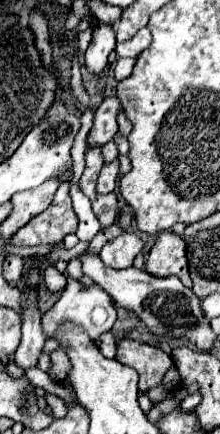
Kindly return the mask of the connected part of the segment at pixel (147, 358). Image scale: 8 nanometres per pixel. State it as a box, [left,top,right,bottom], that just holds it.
[115,339,173,391]

